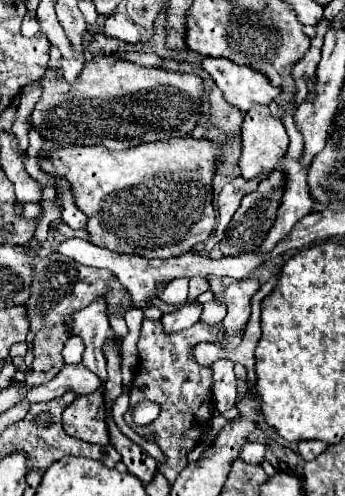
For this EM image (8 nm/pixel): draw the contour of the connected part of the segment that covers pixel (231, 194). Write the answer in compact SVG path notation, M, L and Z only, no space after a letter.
M226 184L220 192L220 198L218 198L218 222L215 228L214 238L210 238L204 248L200 250L194 250L194 254L200 254L200 256L210 256L210 252L213 247L220 242L224 236L224 232L228 227L228 222L232 220L234 212L238 210L240 206L240 200L242 200L244 192L242 190L236 190L232 184Z

